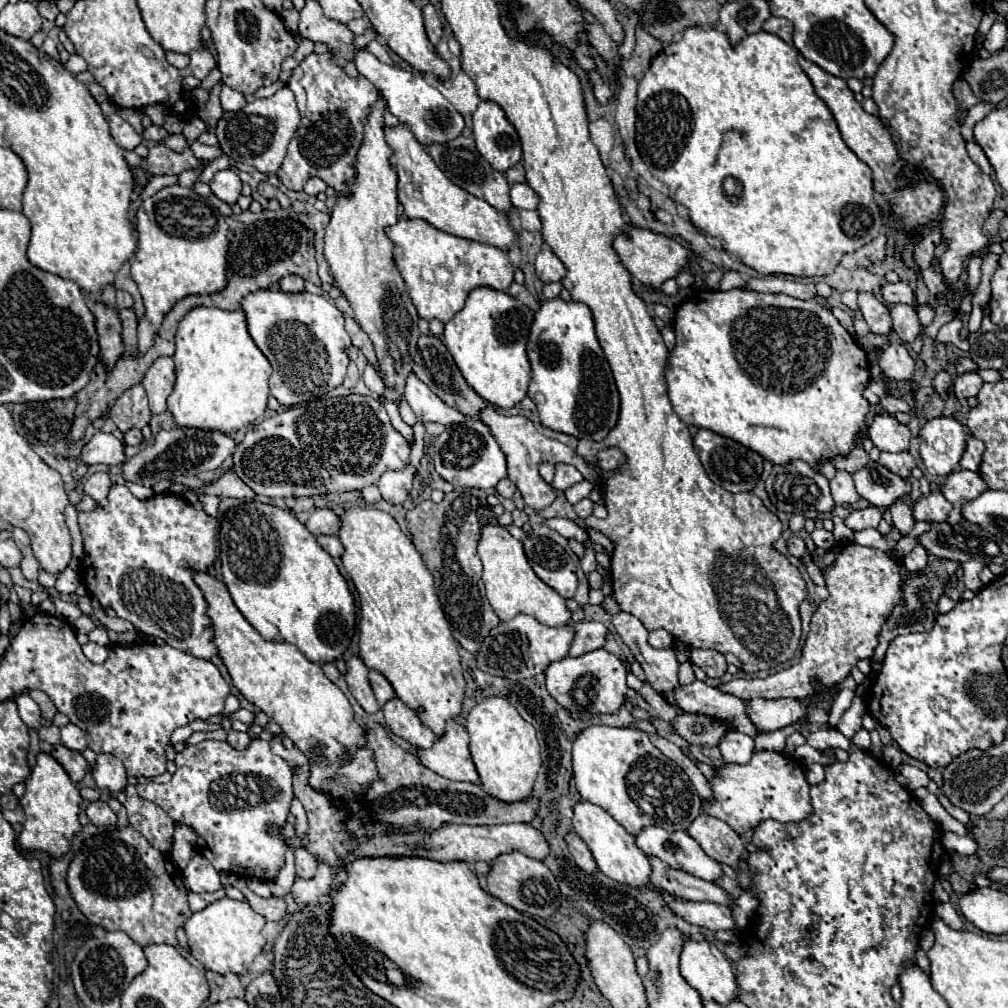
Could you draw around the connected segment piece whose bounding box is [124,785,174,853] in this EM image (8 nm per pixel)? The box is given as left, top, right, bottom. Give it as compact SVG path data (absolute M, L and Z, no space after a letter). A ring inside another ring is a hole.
M126 787L126 803L128 821L130 825L140 831L155 849L166 853L172 847L172 833L174 833L174 821L168 817L168 813L158 807L152 801L142 799L136 793L136 787Z

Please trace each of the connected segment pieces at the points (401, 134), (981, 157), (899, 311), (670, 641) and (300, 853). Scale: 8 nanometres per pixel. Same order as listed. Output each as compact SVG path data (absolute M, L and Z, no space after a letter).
M400 123L396 127L384 127L384 135L386 143L392 147L390 163L398 173L398 201L404 207L406 219L422 219L444 233L480 243L490 243L508 251L508 247L516 241L516 233L508 225L508 215L498 213L484 199L478 199L454 185L432 161L428 151L416 141L414 133L406 123Z
M970 141L968 145L966 145L966 149L968 149L968 155L970 155L970 159L986 173L986 175L994 175L994 169L992 169L992 165L988 163L988 159L986 159L986 155L984 155L984 151L974 143L974 141Z
M894 305L892 321L894 321L894 333L904 341L904 343L914 343L918 333L922 331L922 323L912 307L906 305Z
M656 629L650 633L648 637L648 643L654 647L654 649L670 649L674 645L674 637L664 631L664 629Z
M300 847L300 849L296 849L294 857L296 857L296 873L298 873L298 877L300 877L300 879L310 879L310 877L314 877L314 873L316 873L316 863L314 863L314 859L310 859L308 851L306 851L304 847Z

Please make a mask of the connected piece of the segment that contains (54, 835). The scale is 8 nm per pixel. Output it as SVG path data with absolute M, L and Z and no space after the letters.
M40 751L36 757L36 765L30 777L26 779L26 793L20 799L20 805L26 813L24 831L18 837L20 845L24 849L42 849L52 857L64 855L70 847L74 833L80 831L80 821L78 821L80 803L82 797L74 787L74 783L70 781L64 767L50 753Z

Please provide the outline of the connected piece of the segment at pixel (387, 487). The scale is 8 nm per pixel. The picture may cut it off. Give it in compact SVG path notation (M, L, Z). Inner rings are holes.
M422 423L414 425L414 437L416 437L416 445L412 447L410 453L410 463L402 469L402 471L386 471L380 479L378 479L378 489L382 493L382 499L398 505L404 503L408 497L408 491L412 487L412 479L416 473L416 467L422 459L422 443L424 443L424 427Z

